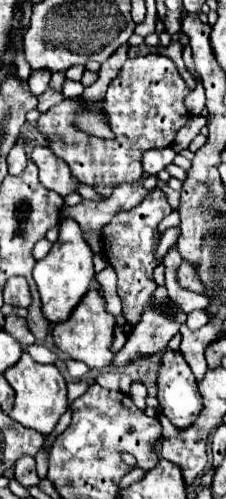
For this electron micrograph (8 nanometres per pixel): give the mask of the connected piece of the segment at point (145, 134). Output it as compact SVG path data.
M147 54L129 58L119 76L109 84L105 96L105 112L115 134L113 140L85 136L73 126L79 100L63 100L39 118L39 132L49 138L49 148L63 158L73 176L89 186L97 184L123 184L141 178L141 158L149 148L167 148L173 144L175 134L189 120L183 104L189 94L183 78L173 60L163 54Z

